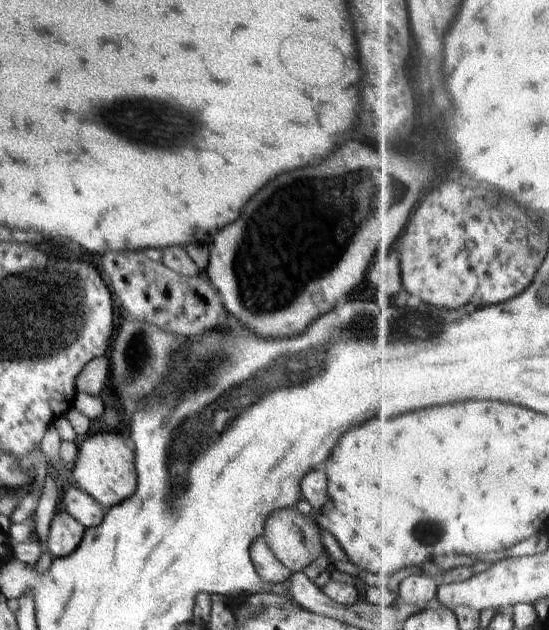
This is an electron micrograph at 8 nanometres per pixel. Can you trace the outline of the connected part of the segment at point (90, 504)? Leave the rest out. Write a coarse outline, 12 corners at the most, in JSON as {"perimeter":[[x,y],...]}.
{"perimeter":[[69,488],[62,507],[85,528],[103,522],[105,510],[83,489]]}

